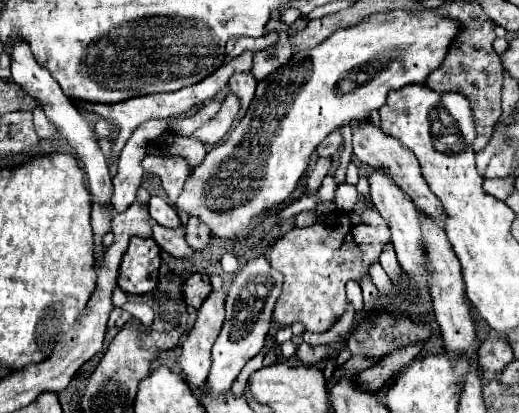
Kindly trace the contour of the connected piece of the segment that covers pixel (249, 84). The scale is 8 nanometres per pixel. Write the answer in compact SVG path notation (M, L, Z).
M234 73L234 75L230 77L228 85L230 85L232 91L236 91L236 95L238 95L240 101L242 101L242 109L240 109L238 117L242 117L242 115L246 113L252 97L254 97L256 83L258 83L258 81L252 77L252 73Z

